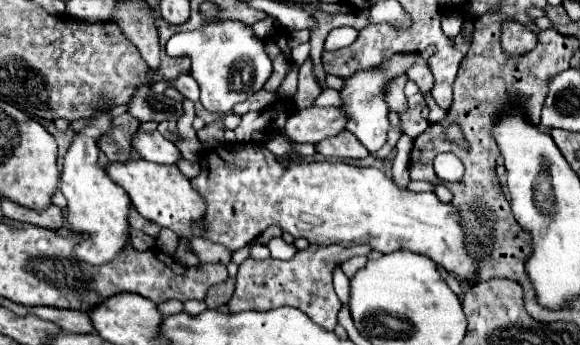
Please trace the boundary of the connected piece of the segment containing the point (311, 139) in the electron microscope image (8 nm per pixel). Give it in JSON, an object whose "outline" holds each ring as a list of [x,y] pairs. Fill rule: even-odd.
{"outline":[[[308,107],[300,109],[286,121],[286,135],[294,143],[318,143],[326,137],[336,137],[346,129],[346,113],[338,107]]]}

